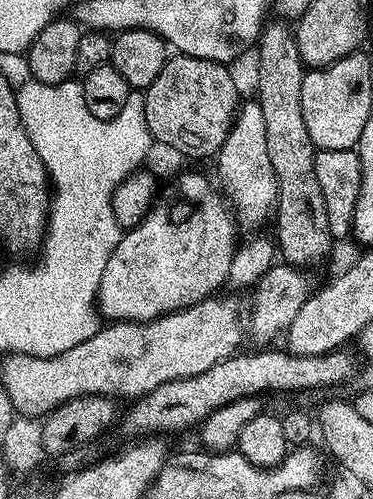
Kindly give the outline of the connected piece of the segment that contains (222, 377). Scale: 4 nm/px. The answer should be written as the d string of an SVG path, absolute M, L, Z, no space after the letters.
M339 348L316 356L300 356L282 350L262 350L259 354L238 352L208 368L208 372L200 376L160 384L160 388L141 397L134 422L140 429L146 430L142 432L182 430L202 423L209 414L216 412L216 408L244 396L260 396L264 390L272 389L326 390L329 386L342 386L350 377L350 381L355 377L354 358L349 354L349 349Z

